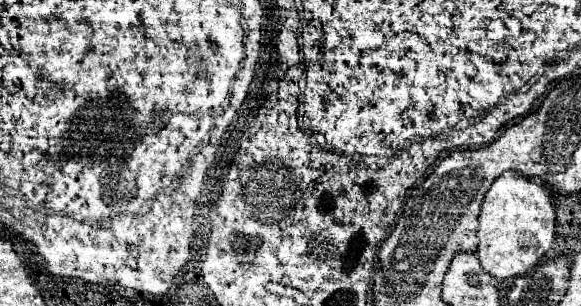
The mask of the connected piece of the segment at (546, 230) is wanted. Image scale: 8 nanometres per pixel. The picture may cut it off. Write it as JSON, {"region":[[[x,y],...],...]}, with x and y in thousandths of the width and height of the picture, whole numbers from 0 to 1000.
{"region":[[[869,559],[835,637],[824,703],[821,833],[838,892],[876,912],[910,892],[945,820],[955,775],[955,676],[948,624],[890,559]]]}

